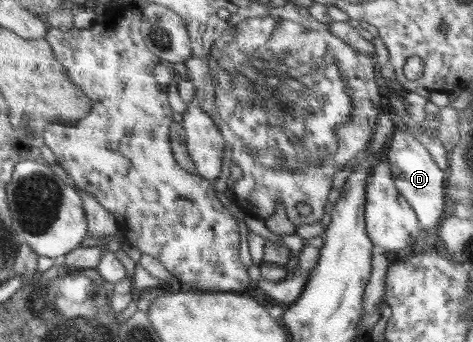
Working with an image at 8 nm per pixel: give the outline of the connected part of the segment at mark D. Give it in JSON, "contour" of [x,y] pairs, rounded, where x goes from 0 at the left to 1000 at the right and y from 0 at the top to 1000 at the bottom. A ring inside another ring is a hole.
{"contour":[[[841,383],[825,412],[818,471],[837,553],[877,617],[882,637],[890,646],[890,661],[922,664],[937,643],[939,564],[934,553],[939,553],[939,523],[945,523],[945,512],[939,512],[918,477],[909,444],[871,392]]]}

